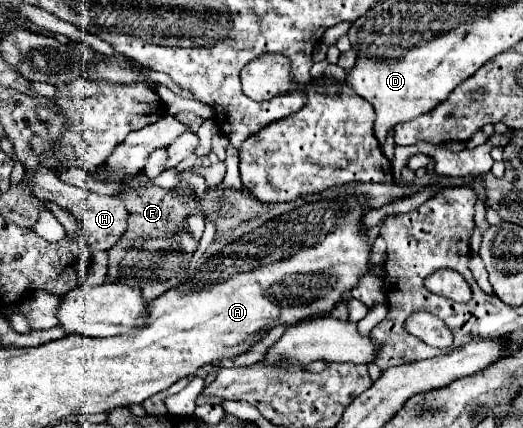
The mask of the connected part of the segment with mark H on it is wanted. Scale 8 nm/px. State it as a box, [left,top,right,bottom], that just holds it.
[31,167,127,255]

